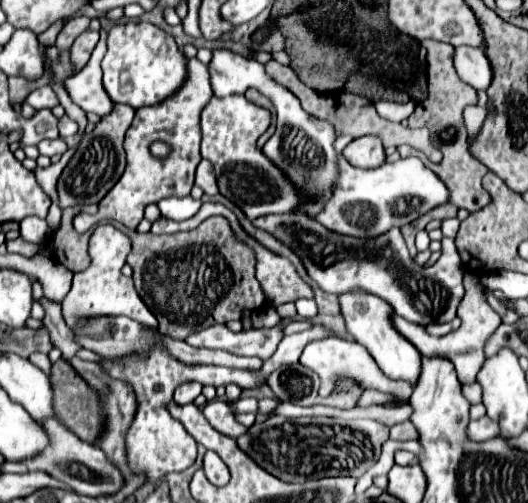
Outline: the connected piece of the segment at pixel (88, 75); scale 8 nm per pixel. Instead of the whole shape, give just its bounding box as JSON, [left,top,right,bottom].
[64,27,114,116]

